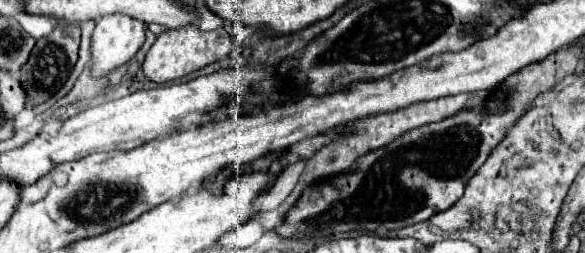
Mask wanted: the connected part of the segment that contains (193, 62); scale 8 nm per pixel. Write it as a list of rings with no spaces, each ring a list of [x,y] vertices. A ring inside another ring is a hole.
[[[194,25],[170,29],[170,31],[164,31],[162,35],[158,35],[158,39],[154,41],[154,45],[150,47],[150,51],[146,55],[142,69],[150,81],[156,81],[156,83],[174,81],[174,79],[180,79],[192,71],[202,69],[204,65],[218,61],[220,57],[226,57],[232,51],[232,45],[234,45],[232,35],[224,29],[204,31],[204,33],[202,33],[202,29],[198,29]]]

